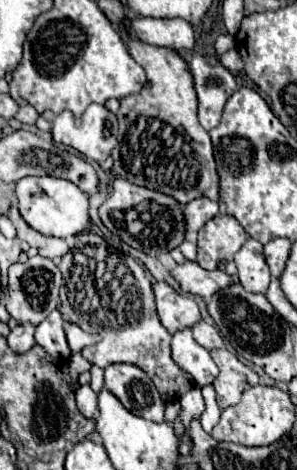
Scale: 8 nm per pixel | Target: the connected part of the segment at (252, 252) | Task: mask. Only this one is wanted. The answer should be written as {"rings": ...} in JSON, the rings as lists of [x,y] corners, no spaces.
{"rings":[[[248,237],[234,257],[238,267],[238,279],[242,287],[250,293],[266,293],[270,283],[270,271],[264,261],[262,247],[264,245],[258,239]]]}

